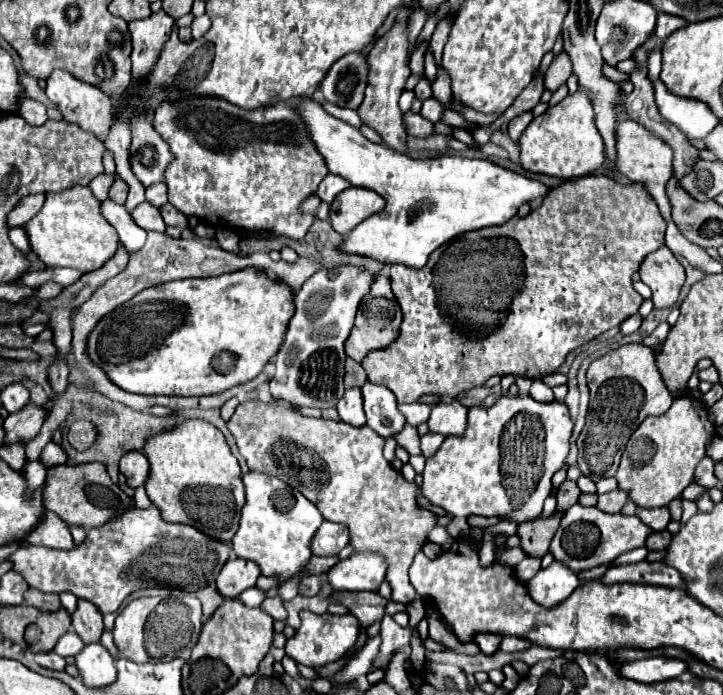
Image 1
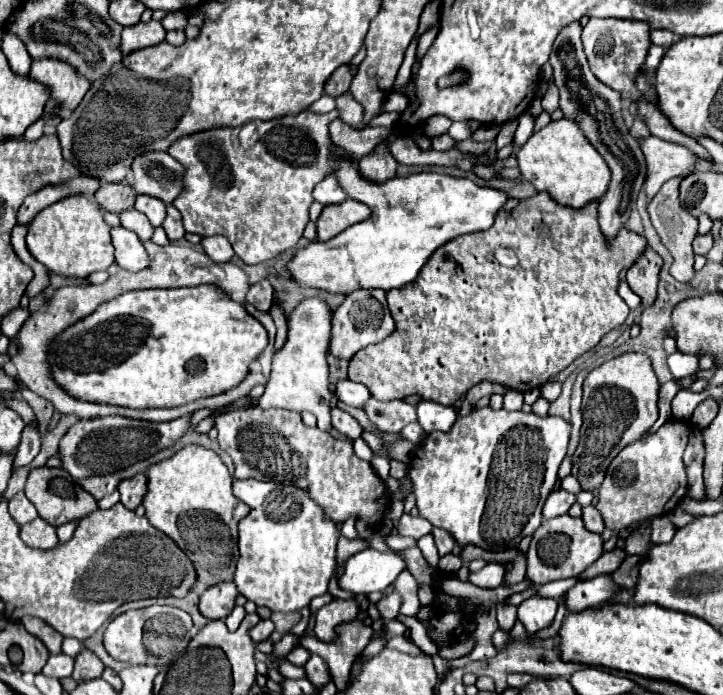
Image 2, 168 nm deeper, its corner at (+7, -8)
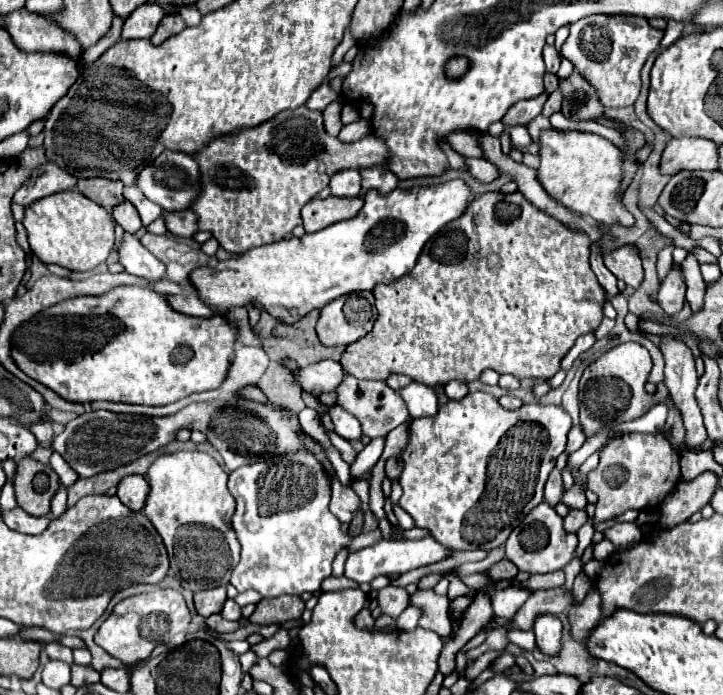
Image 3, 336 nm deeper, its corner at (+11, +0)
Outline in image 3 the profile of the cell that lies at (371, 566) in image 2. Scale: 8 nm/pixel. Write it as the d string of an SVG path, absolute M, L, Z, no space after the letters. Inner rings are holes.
M426 536L422 540L402 540L402 542L378 540L372 546L362 548L358 552L352 552L348 556L344 576L354 580L354 582L358 582L358 584L368 584L376 576L380 576L380 574L384 574L384 576L388 576L388 574L402 574L402 572L408 572L408 570L414 570L414 568L422 568L422 566L436 564L440 560L446 560L450 554L452 554L452 550L442 546L432 536Z

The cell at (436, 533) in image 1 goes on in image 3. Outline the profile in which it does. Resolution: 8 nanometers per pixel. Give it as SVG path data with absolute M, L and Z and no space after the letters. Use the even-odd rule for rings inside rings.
M306 450L236 468L230 472L228 490L238 504L232 526L242 544L240 564L230 578L230 584L238 592L258 590L264 598L318 592L322 580L330 576L332 562L340 550L356 552L376 542L374 532L352 536L342 530L342 522L328 510L328 476L322 464Z

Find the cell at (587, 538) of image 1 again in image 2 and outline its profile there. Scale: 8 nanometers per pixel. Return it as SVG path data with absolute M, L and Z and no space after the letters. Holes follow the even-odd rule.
M568 514L544 520L532 536L532 544L526 552L528 558L528 580L536 584L546 584L552 580L572 578L582 574L590 564L594 564L604 554L604 538L600 534L588 532L580 518Z

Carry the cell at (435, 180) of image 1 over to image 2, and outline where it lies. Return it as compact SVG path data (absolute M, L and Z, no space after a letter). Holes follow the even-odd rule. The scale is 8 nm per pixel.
M334 152L332 162L332 176L340 180L340 186L350 198L364 202L372 210L372 216L328 242L308 244L288 264L298 284L330 292L350 294L358 288L384 288L388 292L410 284L436 248L456 236L488 230L496 220L496 212L510 198L502 190L476 186L468 178L436 172L420 172L406 178L394 176L376 184L360 174L352 158Z

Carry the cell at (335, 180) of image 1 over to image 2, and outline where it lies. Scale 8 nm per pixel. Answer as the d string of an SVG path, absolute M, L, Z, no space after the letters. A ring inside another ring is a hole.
M328 176L322 182L318 182L314 192L312 192L312 196L314 196L316 202L320 202L324 206L328 206L328 204L340 204L340 202L346 200L346 194L342 192L342 188L338 186L334 176Z

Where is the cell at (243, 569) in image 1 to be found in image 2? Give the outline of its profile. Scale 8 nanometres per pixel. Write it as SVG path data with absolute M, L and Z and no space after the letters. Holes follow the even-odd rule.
M234 582L214 584L200 596L200 612L210 620L226 618L236 606L236 598L238 598L238 588Z

